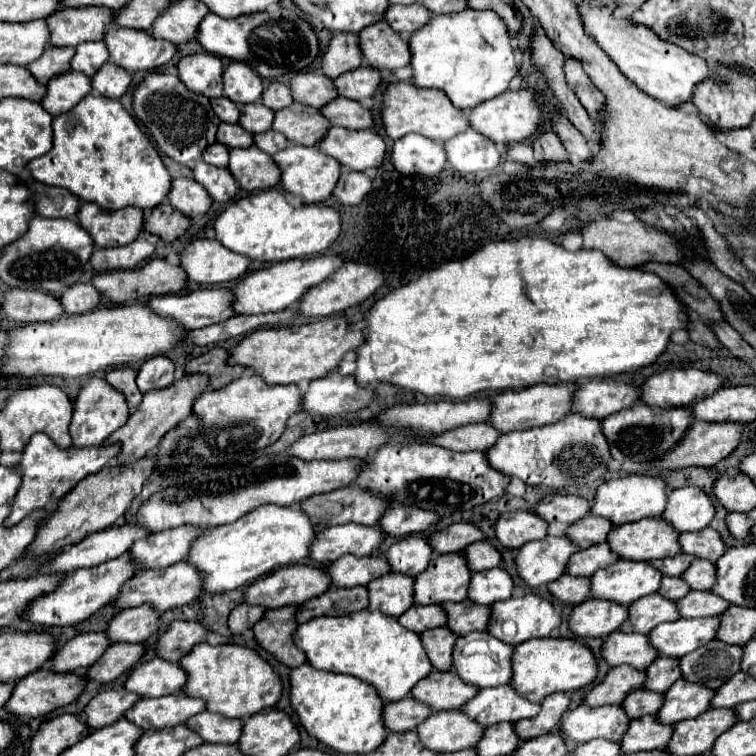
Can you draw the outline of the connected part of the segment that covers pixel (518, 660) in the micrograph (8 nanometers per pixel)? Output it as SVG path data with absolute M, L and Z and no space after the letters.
M529 639L513 651L511 687L531 703L541 703L551 693L567 693L589 685L597 675L597 663L589 647L573 639Z

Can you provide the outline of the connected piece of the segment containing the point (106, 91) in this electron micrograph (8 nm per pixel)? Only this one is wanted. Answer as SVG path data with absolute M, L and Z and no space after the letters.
M105 63L93 77L91 77L91 87L95 93L109 97L109 99L119 99L127 87L131 85L131 77L125 69L119 69L113 63Z

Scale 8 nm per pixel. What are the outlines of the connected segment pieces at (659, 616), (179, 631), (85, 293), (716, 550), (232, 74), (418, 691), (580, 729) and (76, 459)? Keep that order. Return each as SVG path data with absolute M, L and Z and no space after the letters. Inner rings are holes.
M657 593L633 601L627 607L627 611L629 611L629 617L619 627L619 631L623 633L643 633L645 635L659 623L679 619L675 603L667 601L665 597Z
M173 621L157 639L155 653L157 657L177 663L185 653L191 651L193 645L203 643L207 637L207 629L197 621Z
M89 283L87 285L73 285L71 289L67 289L59 297L59 303L61 303L63 311L69 313L69 315L91 311L93 307L97 307L99 301L101 301L101 295Z
M709 527L695 531L695 533L681 533L679 545L681 545L683 553L695 555L699 559L707 559L711 563L715 563L725 553L725 545L723 545L719 533Z
M231 63L223 71L223 95L227 99L249 99L249 101L237 101L237 105L243 103L255 103L261 99L263 93L263 81L261 77L247 65L247 63Z
M431 671L423 681L411 689L411 697L429 705L433 711L459 709L463 701L469 701L477 689L455 677L453 671Z
M581 705L573 711L563 713L559 721L559 733L565 739L573 739L577 743L585 743L599 737L607 741L619 741L627 731L627 725L629 717L623 713L619 705Z
M35 433L27 447L23 449L23 459L17 465L23 473L23 483L19 487L19 493L11 501L11 515L5 519L5 525L17 525L23 517L27 517L35 509L53 509L59 499L63 499L83 477L97 473L97 469L103 469L109 465L117 453L121 451L119 443L115 445L99 445L99 447L69 447L59 449L45 433Z

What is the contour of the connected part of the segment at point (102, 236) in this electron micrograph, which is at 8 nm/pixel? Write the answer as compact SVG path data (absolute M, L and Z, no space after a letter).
M83 203L77 211L77 223L87 229L95 247L115 247L131 243L143 225L141 209L105 211L95 203Z

